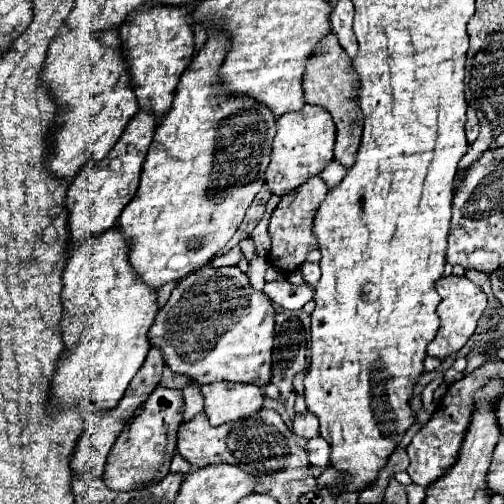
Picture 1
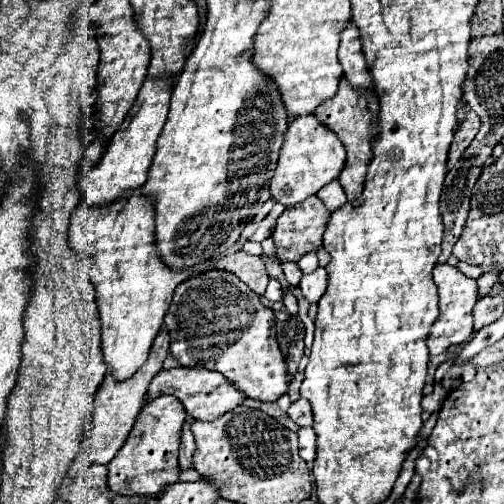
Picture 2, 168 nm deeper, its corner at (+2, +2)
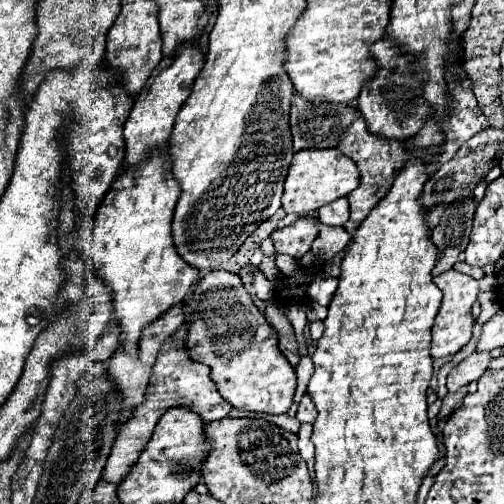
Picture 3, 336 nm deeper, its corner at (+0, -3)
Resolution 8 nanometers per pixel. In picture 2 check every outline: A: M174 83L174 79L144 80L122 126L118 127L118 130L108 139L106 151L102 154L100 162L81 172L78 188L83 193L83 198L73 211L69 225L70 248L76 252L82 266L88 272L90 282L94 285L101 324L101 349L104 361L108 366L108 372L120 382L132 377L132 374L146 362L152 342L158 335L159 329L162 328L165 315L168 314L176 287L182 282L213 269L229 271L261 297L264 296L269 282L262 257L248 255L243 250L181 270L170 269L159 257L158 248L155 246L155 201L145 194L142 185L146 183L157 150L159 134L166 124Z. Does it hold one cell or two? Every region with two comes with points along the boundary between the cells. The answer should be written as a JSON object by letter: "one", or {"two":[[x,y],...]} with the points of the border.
{"A":{"two":[[141,187],[137,186],[128,189],[114,200],[105,204],[91,204],[82,199]]}}

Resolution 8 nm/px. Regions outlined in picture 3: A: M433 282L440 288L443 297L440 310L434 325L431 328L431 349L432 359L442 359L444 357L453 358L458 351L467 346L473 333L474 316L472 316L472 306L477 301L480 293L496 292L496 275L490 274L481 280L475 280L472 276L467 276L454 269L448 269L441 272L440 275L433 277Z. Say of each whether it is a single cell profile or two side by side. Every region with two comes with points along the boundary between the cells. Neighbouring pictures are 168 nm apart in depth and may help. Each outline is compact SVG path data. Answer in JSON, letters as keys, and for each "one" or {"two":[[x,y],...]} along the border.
{"A":"one"}

